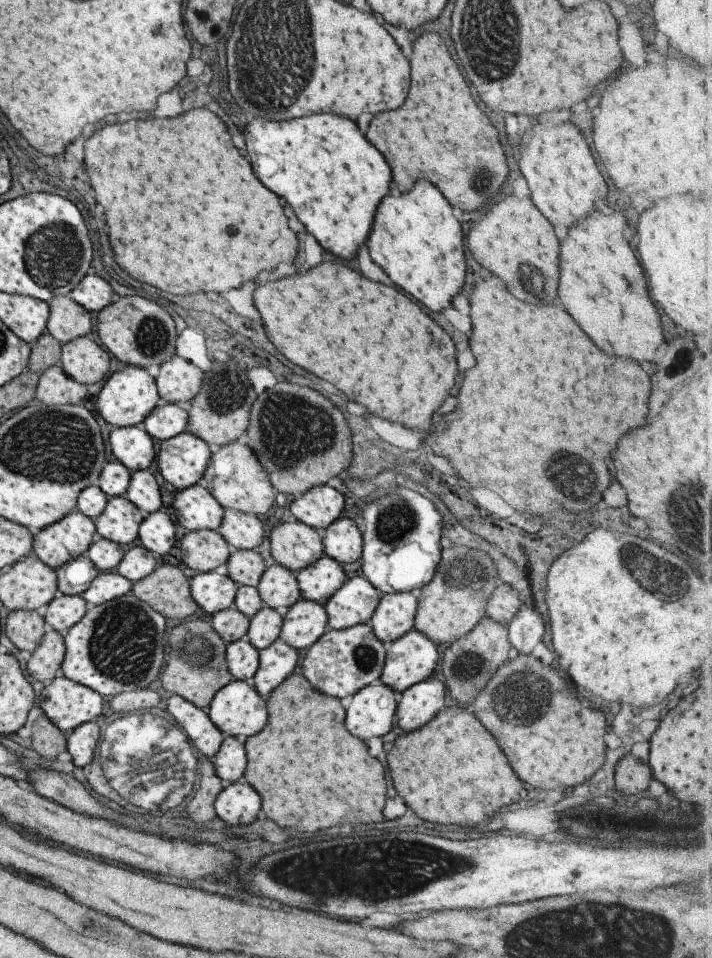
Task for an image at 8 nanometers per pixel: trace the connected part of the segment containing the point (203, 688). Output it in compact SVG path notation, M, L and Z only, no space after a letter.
M203 614L180 621L182 624L170 628L171 632L168 630L167 640L172 644L168 644L166 666L160 675L162 678L158 680L158 689L164 695L180 695L194 706L206 710L216 693L234 680L225 655L227 644L212 628L209 617Z

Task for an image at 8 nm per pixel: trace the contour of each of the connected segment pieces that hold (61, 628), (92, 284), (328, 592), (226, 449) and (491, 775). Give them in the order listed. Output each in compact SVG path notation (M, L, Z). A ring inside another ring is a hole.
M62 595L54 597L42 610L49 629L65 635L88 612L89 604L81 595Z
M86 275L68 296L90 312L100 312L118 300L112 286L104 278L90 275Z
M326 554L297 573L301 598L323 607L347 579L342 565Z
M237 441L213 449L201 484L224 509L257 517L266 514L272 508L275 496L278 494L253 450L248 445L239 444Z
M445 707L422 730L400 736L390 756L390 776L396 792L428 822L472 828L480 822L488 822L490 816L504 806L521 801L520 778L470 708ZM416 750L426 754L412 754ZM438 752L444 756L436 756Z

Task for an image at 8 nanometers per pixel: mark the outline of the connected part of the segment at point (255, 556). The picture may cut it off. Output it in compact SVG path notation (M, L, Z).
M238 549L228 557L228 576L237 585L257 587L266 570L262 556L252 549Z

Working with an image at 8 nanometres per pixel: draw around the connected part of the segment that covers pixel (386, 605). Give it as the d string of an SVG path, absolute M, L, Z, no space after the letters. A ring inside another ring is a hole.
M386 593L366 623L378 640L391 644L414 630L417 598L408 593Z

